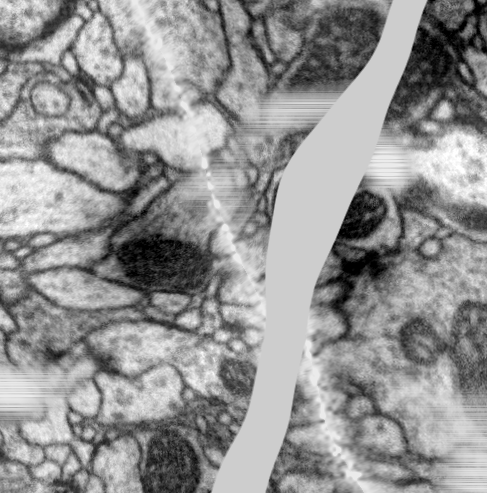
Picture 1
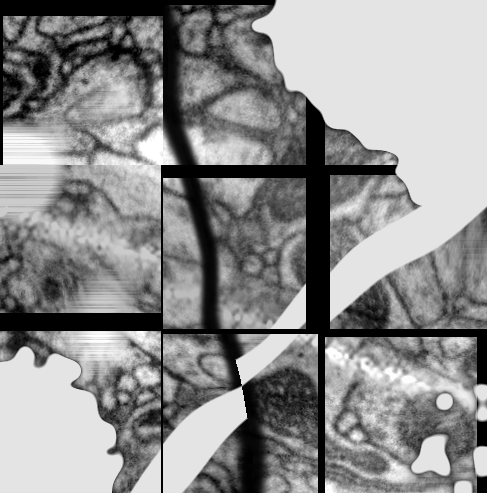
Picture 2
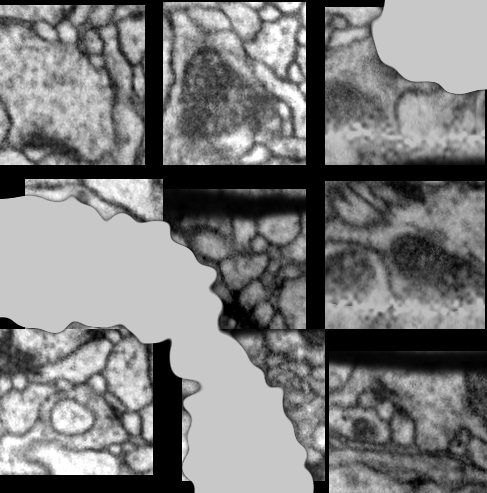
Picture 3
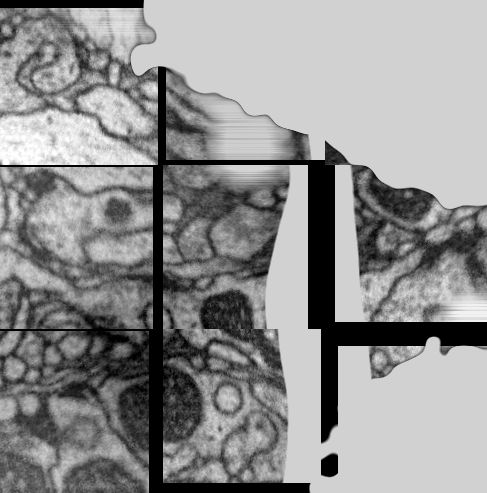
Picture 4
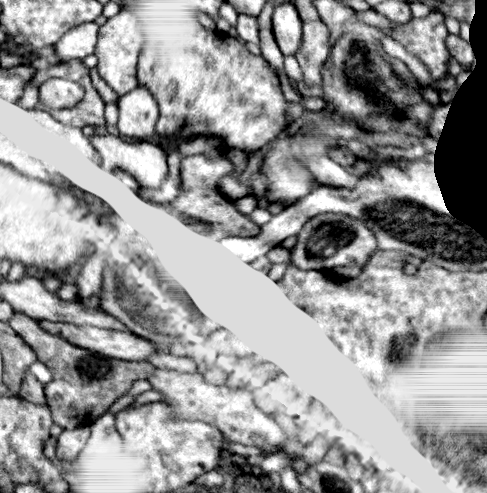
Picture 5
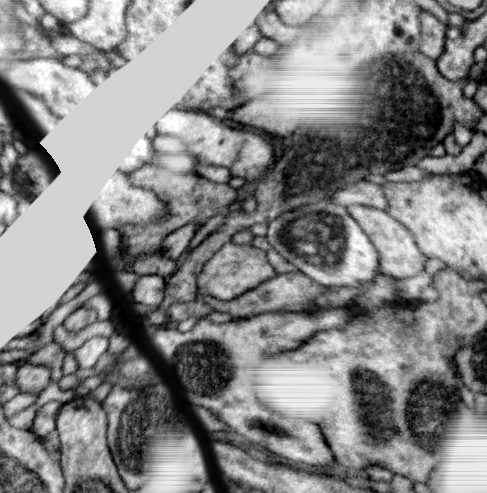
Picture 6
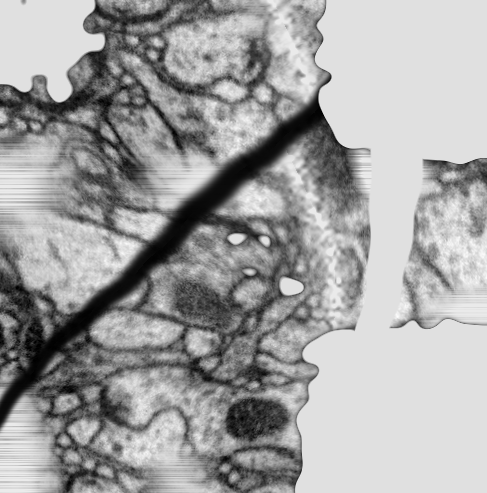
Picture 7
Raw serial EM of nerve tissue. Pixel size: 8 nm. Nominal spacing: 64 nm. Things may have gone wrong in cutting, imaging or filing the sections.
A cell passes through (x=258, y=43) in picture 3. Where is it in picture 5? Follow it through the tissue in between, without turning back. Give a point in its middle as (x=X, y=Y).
(x=426, y=38)

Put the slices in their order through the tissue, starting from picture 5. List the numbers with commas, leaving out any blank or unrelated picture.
5, 3, 1, 7, 6, 4, 2

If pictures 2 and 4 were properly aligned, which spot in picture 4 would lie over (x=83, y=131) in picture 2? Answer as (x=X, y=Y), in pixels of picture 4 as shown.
(x=37, y=94)

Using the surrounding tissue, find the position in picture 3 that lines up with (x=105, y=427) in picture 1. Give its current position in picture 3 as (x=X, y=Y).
(x=296, y=259)

